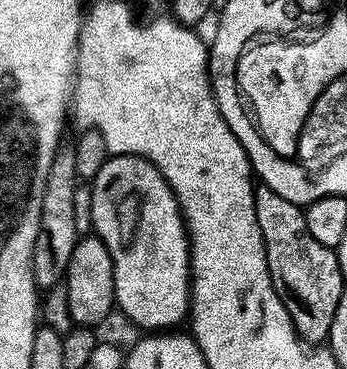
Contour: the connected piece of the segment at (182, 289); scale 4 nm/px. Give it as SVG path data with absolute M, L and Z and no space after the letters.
M111 155L107 162L97 171L97 175L90 182L91 203L93 205L93 233L100 237L113 259L113 279L115 280L115 304L118 312L123 312L135 325L140 325L143 331L171 331L188 320L191 303L191 243L188 226L183 223L183 212L179 209L179 200L173 195L169 183L163 178L163 173L151 161L144 157L130 155Z

